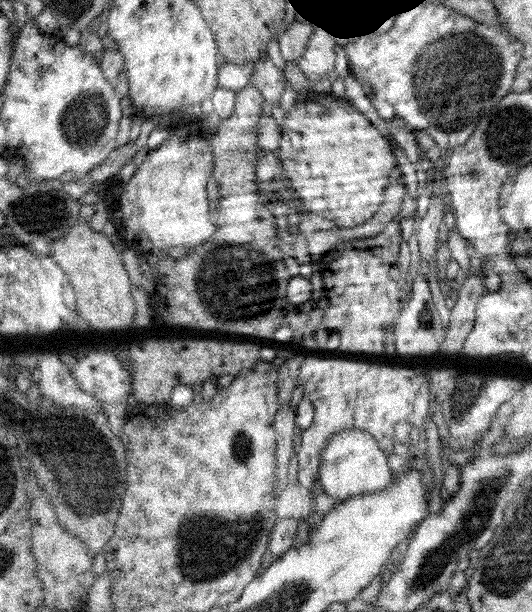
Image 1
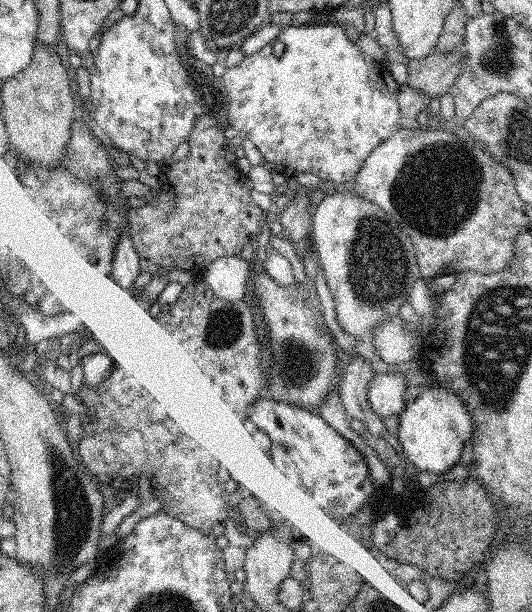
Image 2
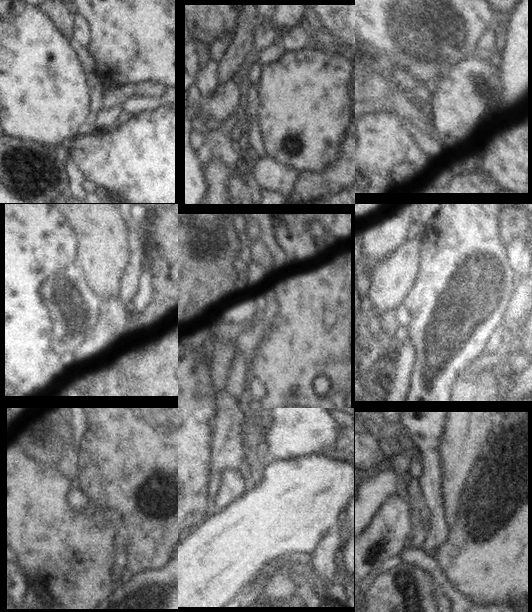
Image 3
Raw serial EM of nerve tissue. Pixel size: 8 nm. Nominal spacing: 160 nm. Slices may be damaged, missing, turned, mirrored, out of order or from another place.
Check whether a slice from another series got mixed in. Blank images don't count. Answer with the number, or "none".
none

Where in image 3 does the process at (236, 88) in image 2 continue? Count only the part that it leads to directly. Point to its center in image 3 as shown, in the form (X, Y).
(303, 102)

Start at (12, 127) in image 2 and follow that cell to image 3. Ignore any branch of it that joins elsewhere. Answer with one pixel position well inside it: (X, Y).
(103, 246)

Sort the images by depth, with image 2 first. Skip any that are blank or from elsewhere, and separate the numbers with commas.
2, 1, 3

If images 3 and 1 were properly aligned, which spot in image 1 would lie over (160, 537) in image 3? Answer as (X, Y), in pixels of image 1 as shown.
(194, 604)

